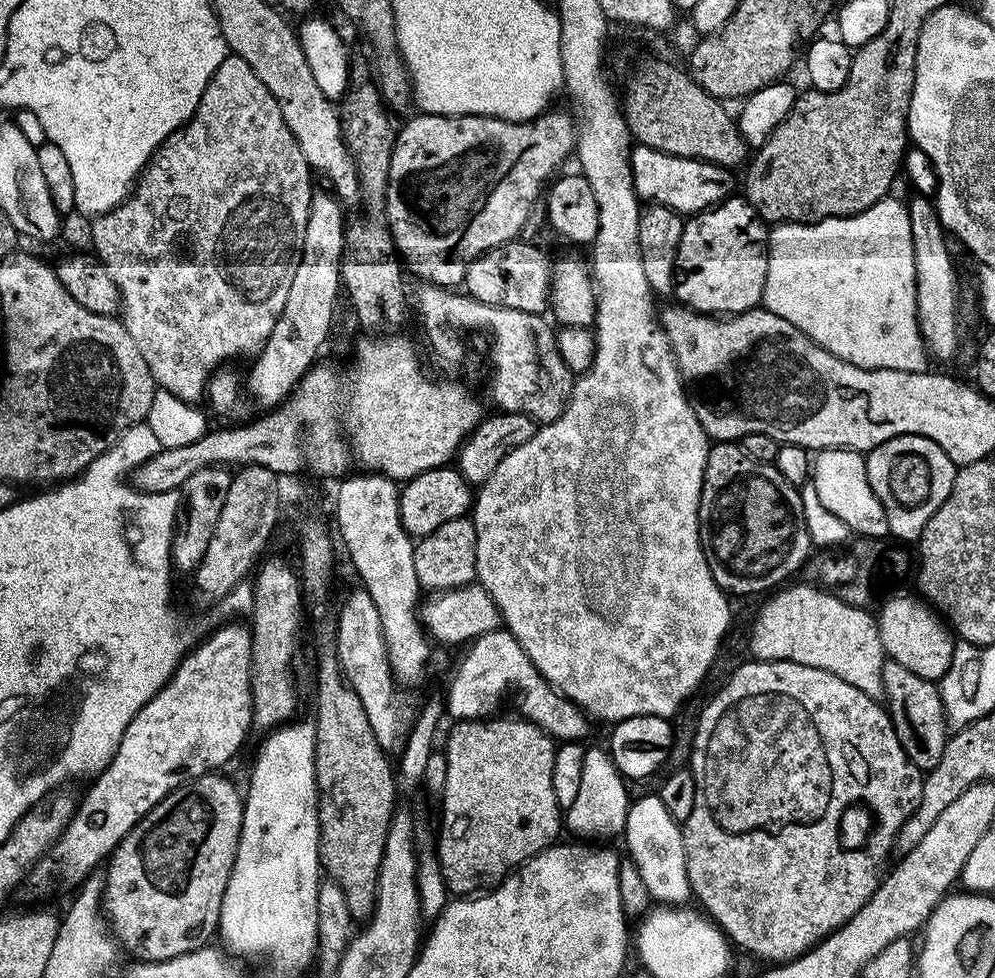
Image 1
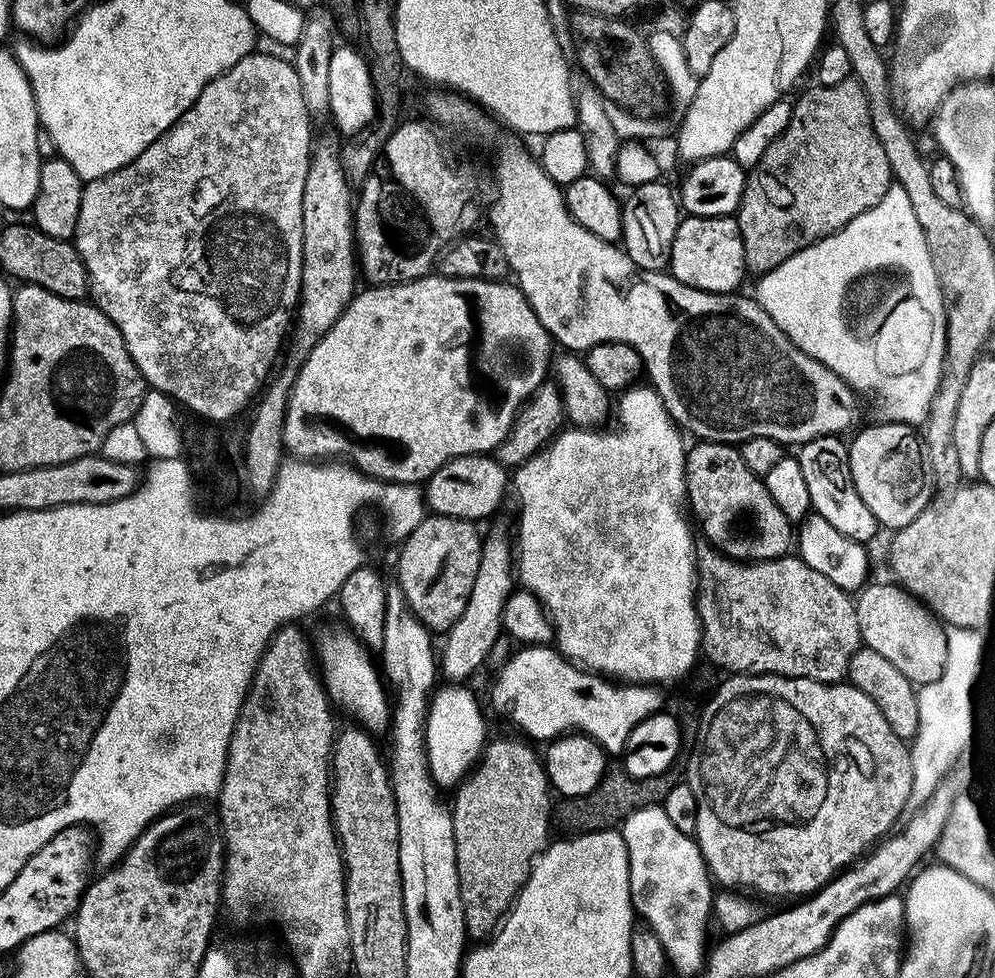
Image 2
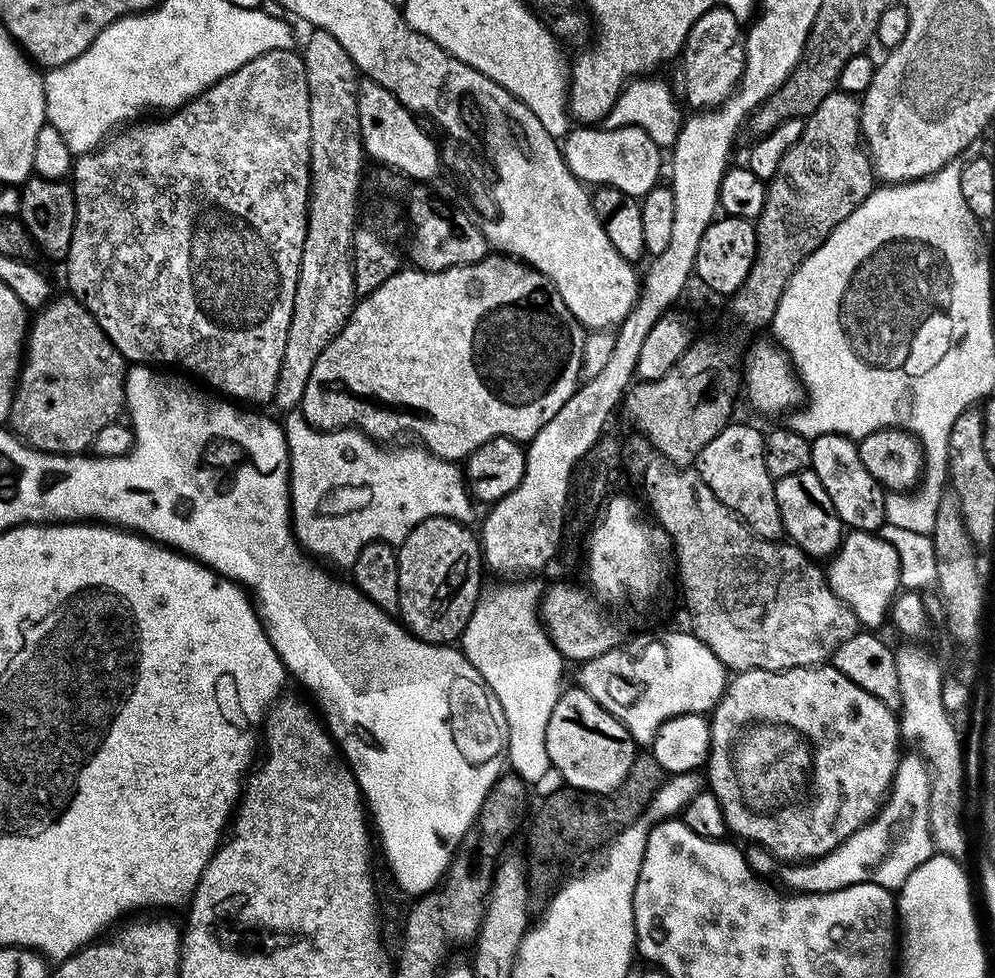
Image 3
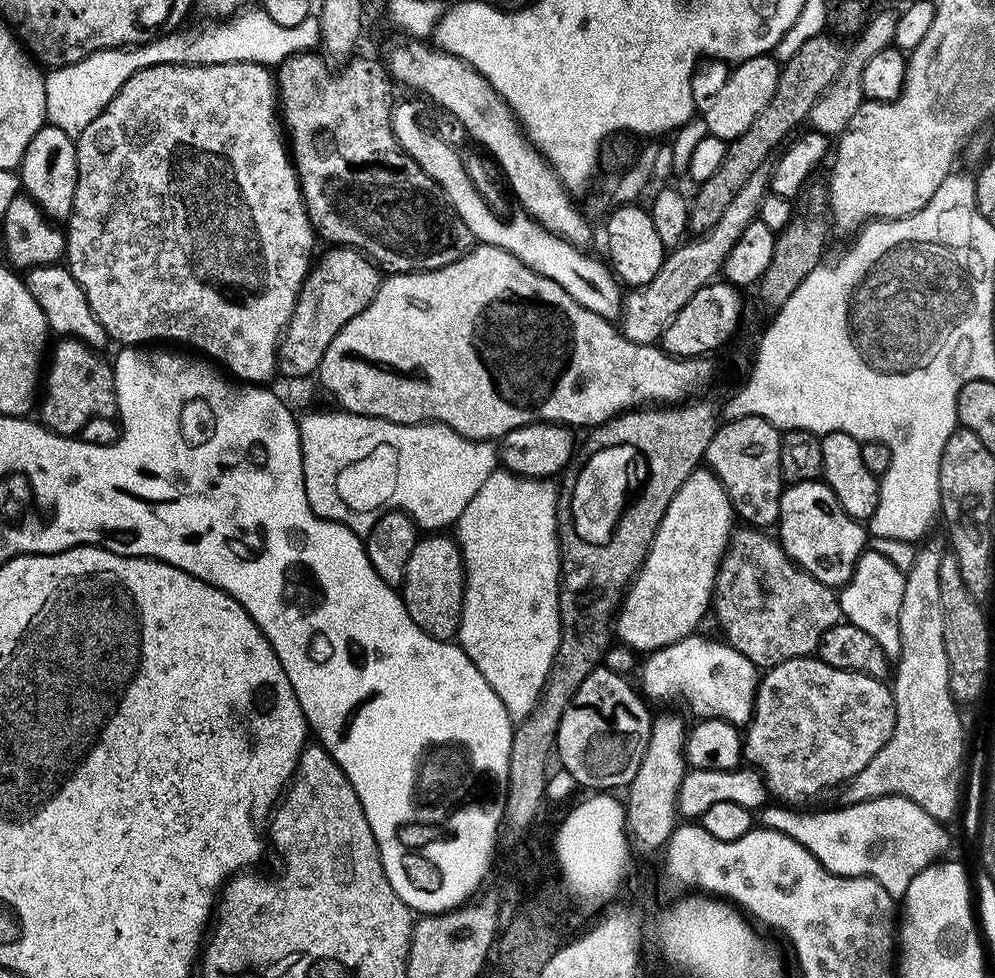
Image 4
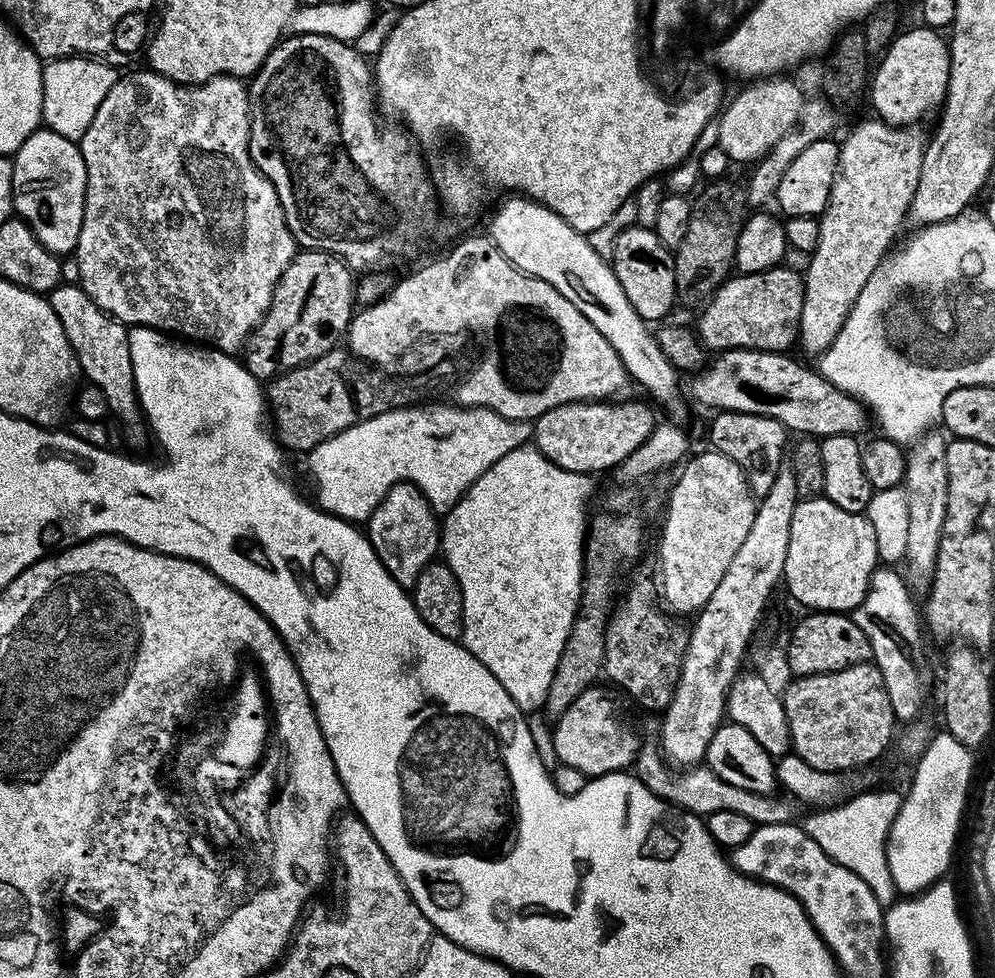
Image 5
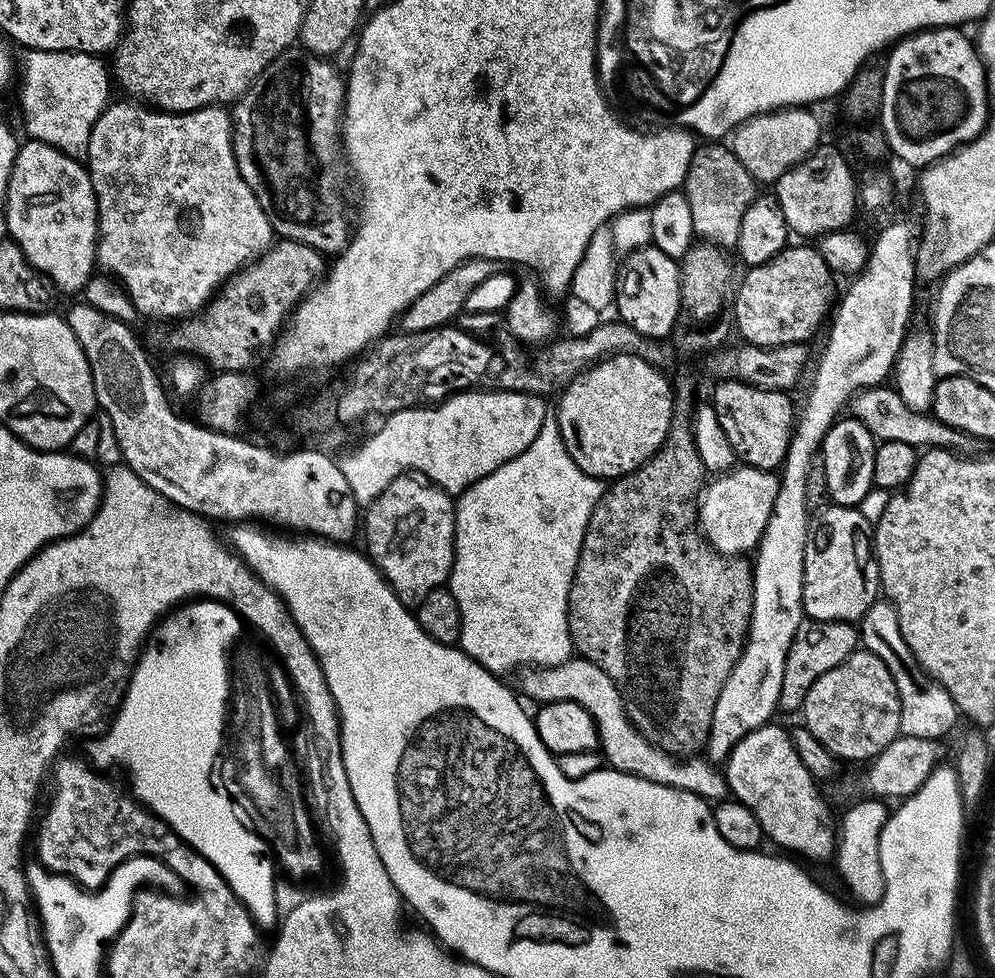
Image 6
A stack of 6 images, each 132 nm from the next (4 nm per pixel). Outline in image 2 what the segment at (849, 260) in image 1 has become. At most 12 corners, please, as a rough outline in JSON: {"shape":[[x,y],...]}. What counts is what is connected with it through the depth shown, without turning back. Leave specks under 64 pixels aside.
{"shape":[[899,186],[755,299],[889,421],[942,387],[944,295]]}

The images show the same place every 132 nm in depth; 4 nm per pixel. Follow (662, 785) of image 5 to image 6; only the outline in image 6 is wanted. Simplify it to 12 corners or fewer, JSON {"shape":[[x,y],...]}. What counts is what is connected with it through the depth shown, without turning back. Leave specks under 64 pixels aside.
{"shape":[[570,658],[523,669],[535,702],[573,700],[594,718],[611,771],[729,799],[728,777],[700,754],[642,738],[616,684]]}

